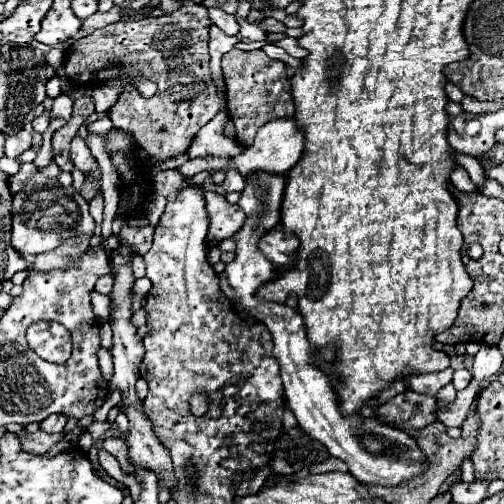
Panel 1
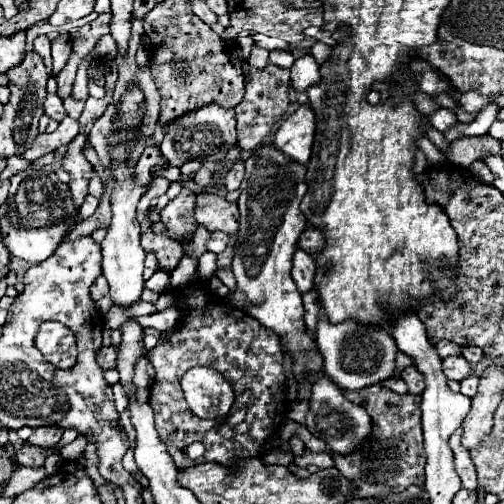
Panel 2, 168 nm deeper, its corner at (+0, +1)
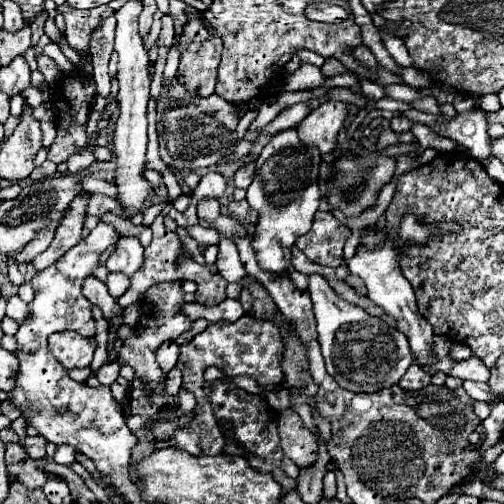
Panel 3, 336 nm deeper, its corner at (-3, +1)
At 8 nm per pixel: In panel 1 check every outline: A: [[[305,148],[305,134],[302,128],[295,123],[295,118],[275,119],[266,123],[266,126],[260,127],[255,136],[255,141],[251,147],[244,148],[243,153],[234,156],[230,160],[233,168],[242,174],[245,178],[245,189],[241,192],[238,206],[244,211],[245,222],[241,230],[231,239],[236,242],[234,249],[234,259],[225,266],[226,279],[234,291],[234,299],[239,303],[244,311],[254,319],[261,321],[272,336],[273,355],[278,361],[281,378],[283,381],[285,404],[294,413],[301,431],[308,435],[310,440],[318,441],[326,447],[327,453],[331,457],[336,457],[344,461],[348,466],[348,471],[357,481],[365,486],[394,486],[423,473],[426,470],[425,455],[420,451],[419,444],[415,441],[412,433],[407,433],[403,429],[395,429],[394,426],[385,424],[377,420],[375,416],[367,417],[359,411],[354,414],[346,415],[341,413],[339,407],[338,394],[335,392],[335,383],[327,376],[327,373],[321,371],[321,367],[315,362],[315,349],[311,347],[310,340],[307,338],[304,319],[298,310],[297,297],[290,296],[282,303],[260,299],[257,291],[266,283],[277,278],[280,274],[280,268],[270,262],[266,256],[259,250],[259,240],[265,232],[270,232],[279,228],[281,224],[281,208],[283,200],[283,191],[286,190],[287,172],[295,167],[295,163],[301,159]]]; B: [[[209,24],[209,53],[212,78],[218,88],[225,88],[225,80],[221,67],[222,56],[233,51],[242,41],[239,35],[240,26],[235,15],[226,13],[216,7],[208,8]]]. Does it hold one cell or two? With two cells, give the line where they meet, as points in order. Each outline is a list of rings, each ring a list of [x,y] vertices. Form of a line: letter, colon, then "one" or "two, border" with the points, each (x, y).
A: two, border (286, 174), (269, 173), (265, 170), (260, 170), (250, 173), (245, 178)
B: two, border (211, 23), (215, 23), (228, 35), (238, 35)

